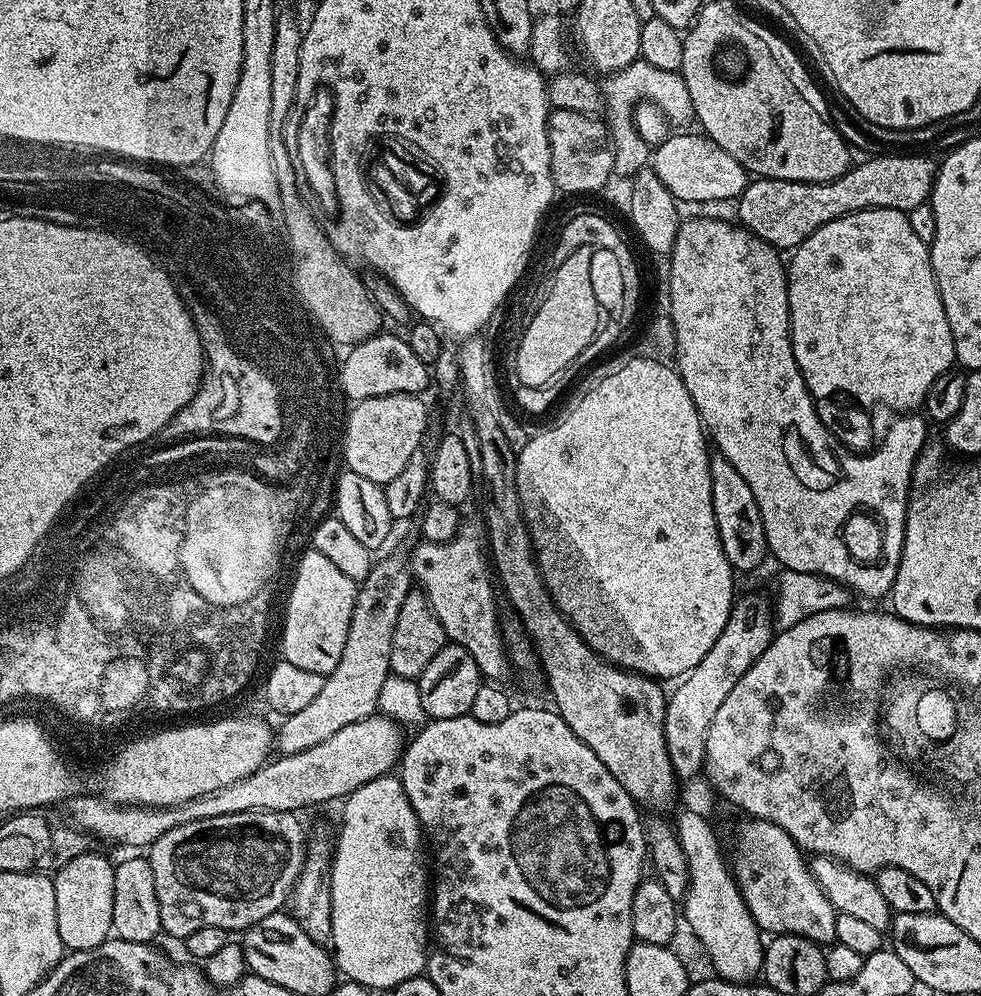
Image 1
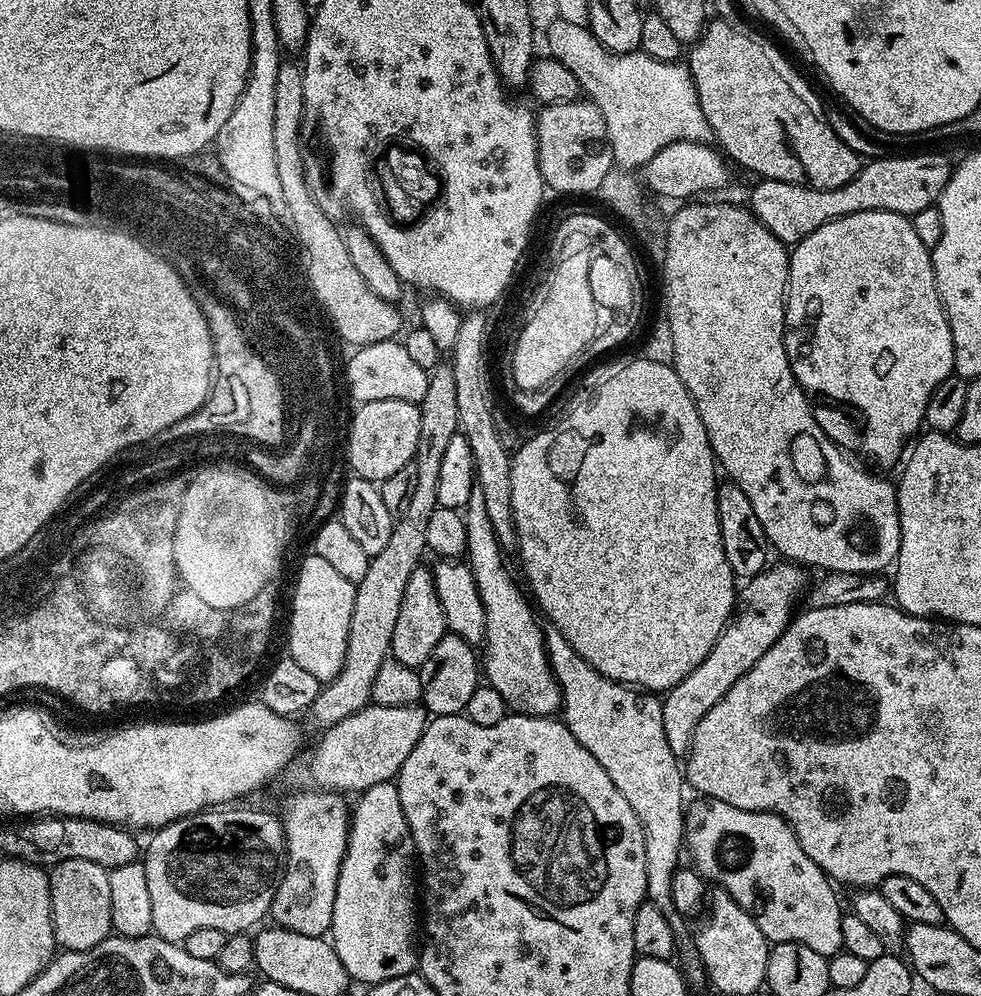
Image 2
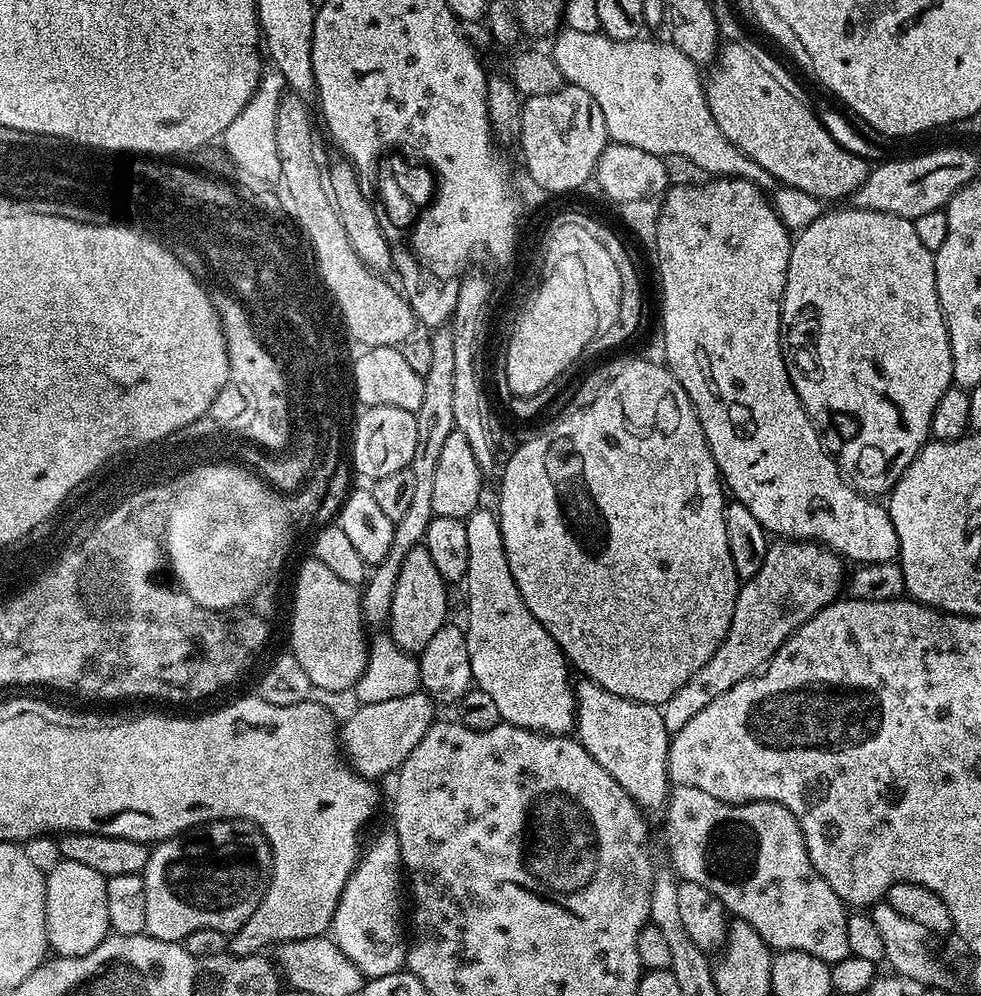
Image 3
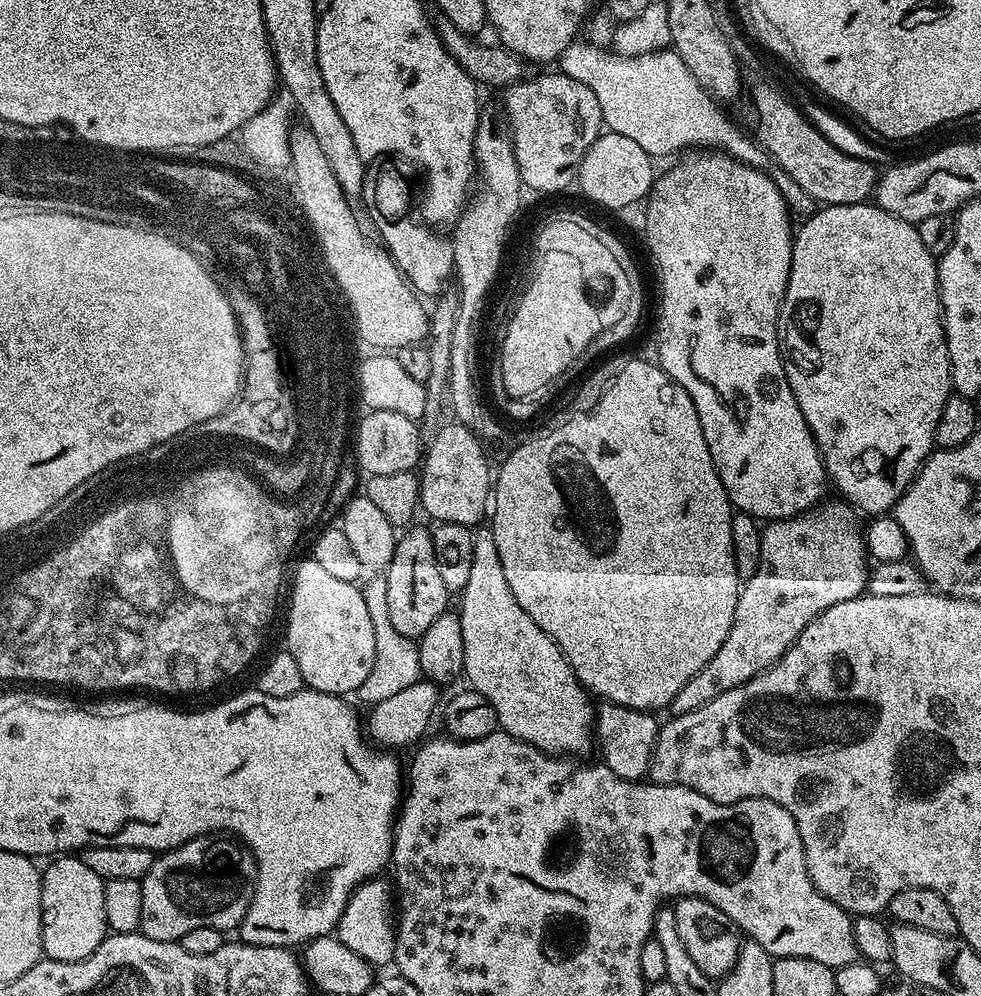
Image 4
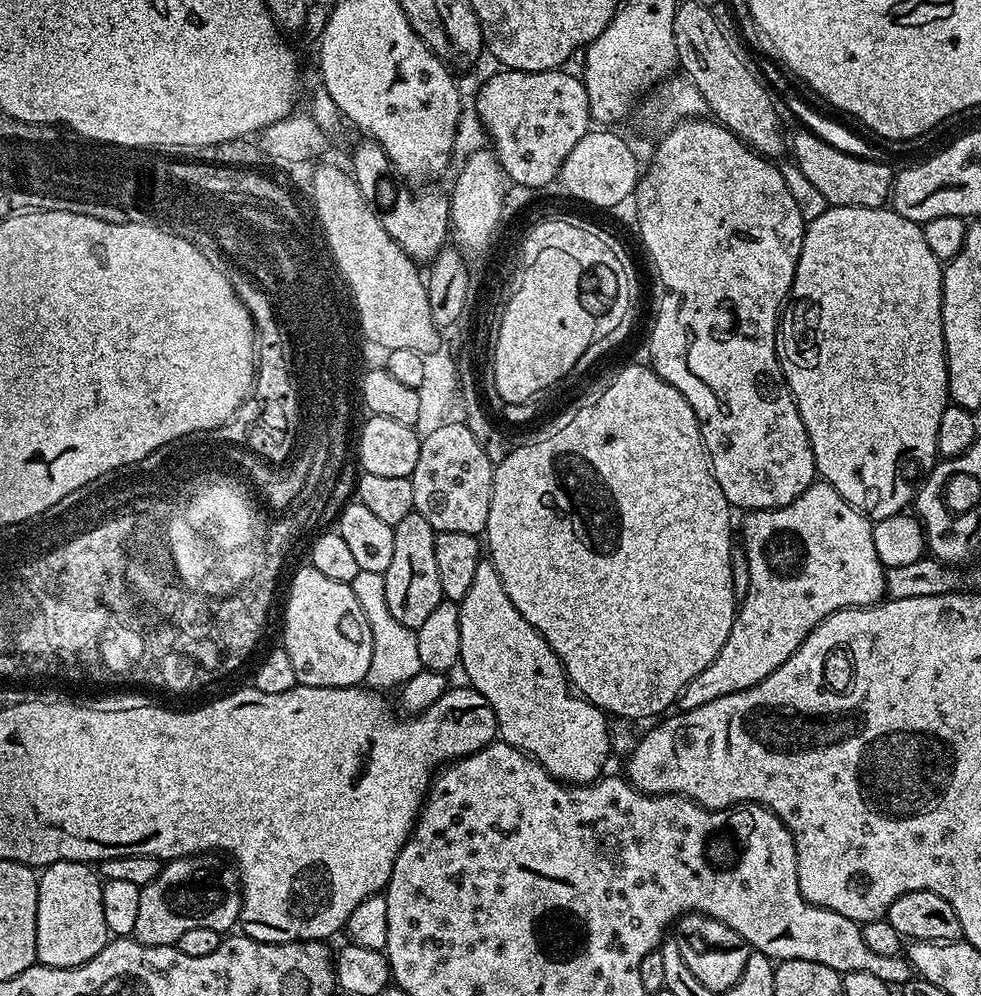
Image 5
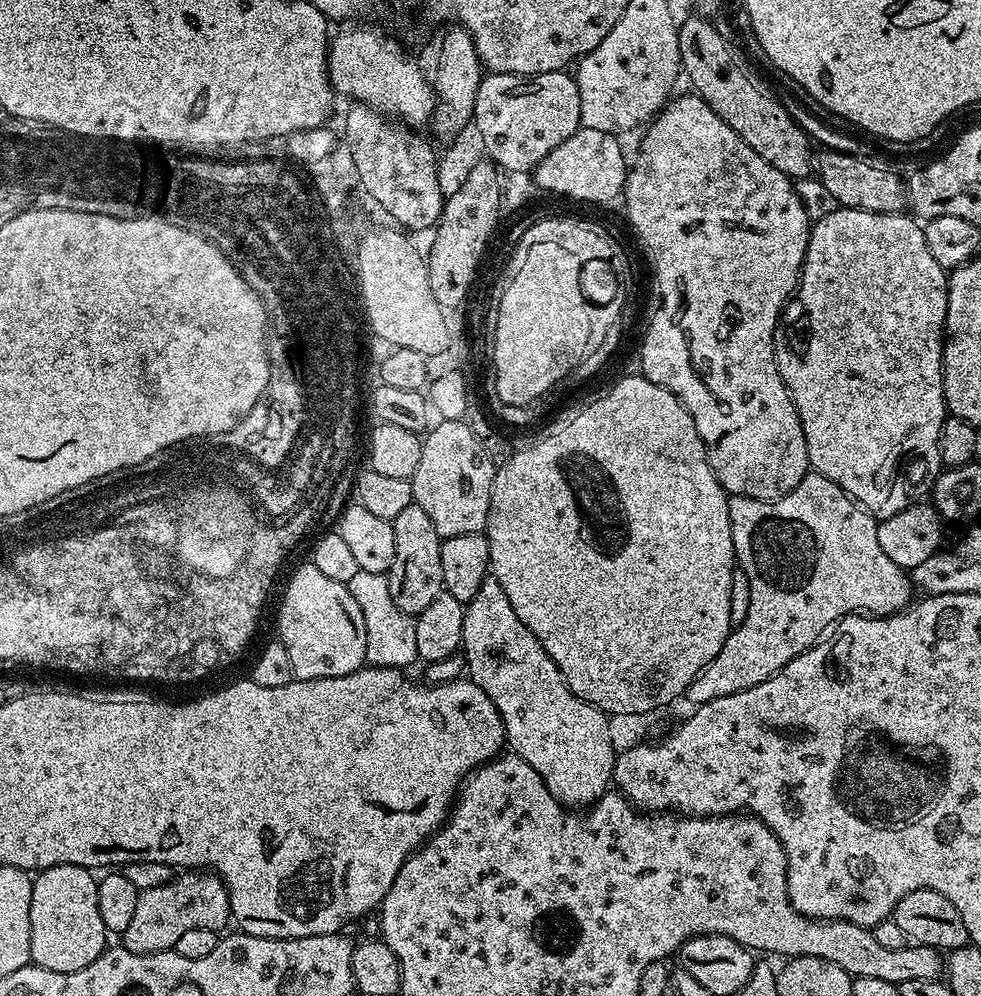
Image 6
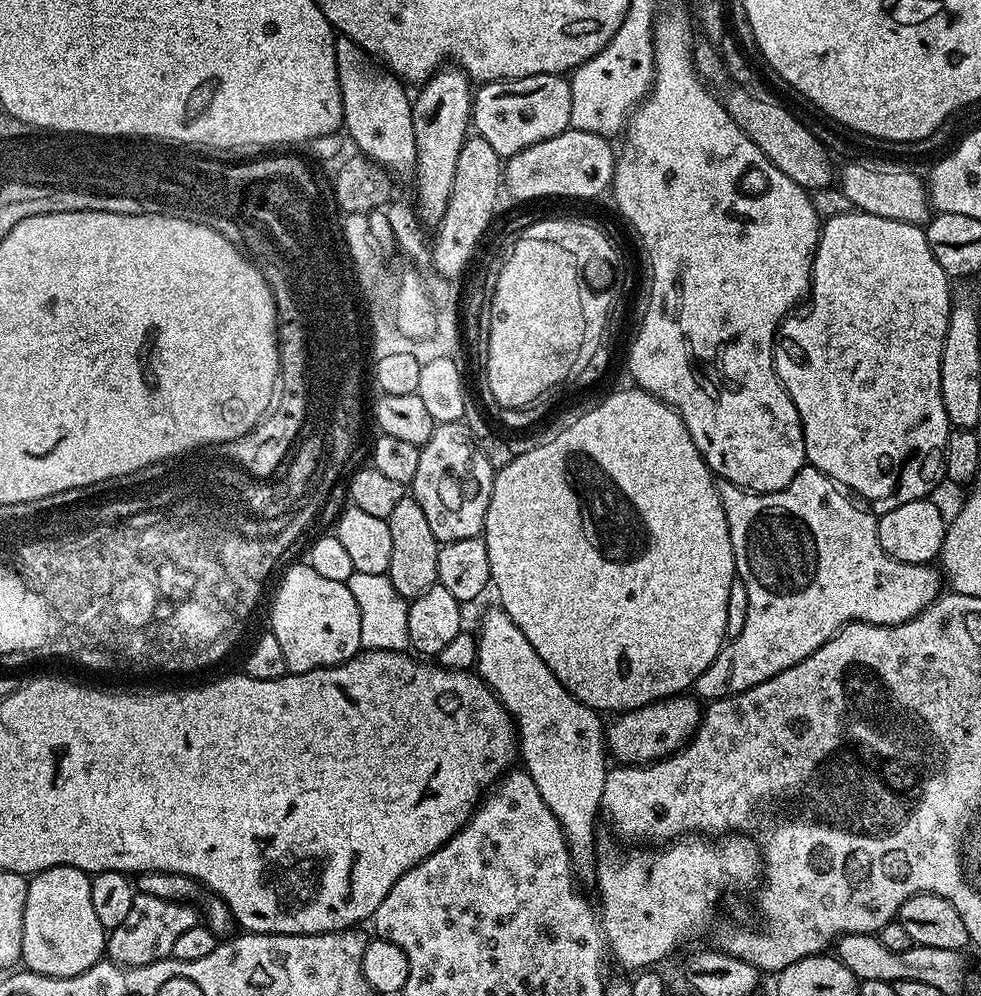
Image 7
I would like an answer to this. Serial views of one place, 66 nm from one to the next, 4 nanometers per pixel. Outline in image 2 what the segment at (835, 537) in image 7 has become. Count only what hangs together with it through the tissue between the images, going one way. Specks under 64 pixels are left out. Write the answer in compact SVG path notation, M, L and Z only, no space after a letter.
M773 563L765 568L763 572L753 576L739 589L739 607L733 611L731 620L728 621L718 642L714 642L710 654L706 654L704 661L663 697L662 726L666 726L666 742L670 742L670 750L674 750L674 754L678 758L687 757L688 748L692 745L692 731L698 726L698 722L702 722L702 718L710 710L710 706L718 703L726 694L726 690L730 690L730 686L734 686L734 682L738 682L738 678L742 678L742 674L749 672L754 666L754 662L758 662L758 658L762 658L762 654L766 654L766 650L770 650L770 646L774 646L774 642L778 642L778 638L792 623L794 613L797 611L796 603L799 602L800 595L803 594L804 587L808 584L807 574L809 575L809 573L798 563L779 563Z

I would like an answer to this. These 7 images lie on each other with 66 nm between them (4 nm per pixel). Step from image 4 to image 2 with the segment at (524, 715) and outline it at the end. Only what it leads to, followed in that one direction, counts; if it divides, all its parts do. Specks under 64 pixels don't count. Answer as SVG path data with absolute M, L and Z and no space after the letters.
M473 495L466 505L463 518L468 539L466 560L472 570L472 580L478 586L478 598L484 611L483 679L498 690L498 694L502 694L513 713L555 717L561 711L564 696L548 661L548 651L544 645L545 629L540 628L541 621L533 605L520 593L515 578L504 565L500 540L496 537L499 535L497 529L492 527L483 496Z

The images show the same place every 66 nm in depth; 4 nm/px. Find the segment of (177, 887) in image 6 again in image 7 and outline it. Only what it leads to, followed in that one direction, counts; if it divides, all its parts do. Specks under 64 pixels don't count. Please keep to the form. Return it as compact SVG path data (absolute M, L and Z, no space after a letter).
M145 892L139 893L134 898L134 906L130 906L130 914L122 921L122 926L107 933L107 959L125 968L137 968L169 959L178 934L190 930L196 923L198 923L198 912L191 903L163 900Z

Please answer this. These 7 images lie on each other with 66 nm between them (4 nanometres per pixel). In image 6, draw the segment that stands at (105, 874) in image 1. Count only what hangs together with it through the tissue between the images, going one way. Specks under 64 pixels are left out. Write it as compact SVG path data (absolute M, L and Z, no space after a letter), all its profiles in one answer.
M85 865L52 866L43 869L33 879L30 954L35 967L55 972L82 970L103 954L106 947L104 936L106 929L102 914L98 914L98 880Z

